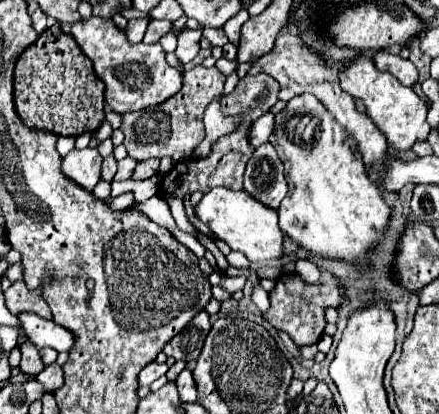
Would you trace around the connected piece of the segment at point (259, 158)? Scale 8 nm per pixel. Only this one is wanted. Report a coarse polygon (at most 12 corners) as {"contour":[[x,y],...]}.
{"contour":[[272,144],[254,150],[244,190],[278,210],[288,192]]}

